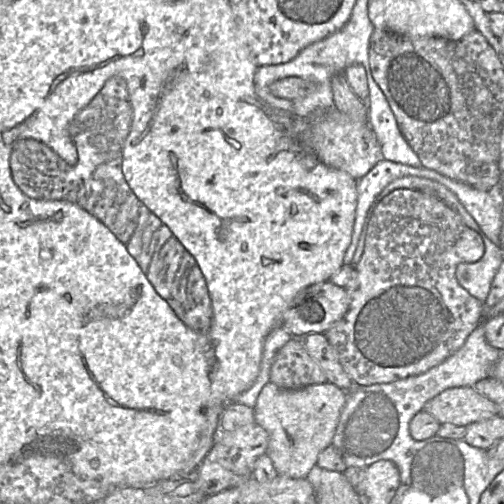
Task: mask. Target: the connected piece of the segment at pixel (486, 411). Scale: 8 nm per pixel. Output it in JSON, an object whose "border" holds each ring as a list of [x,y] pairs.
{"border":[[[461,386],[446,389],[430,399],[423,408],[434,416],[441,424],[454,424],[464,426],[486,420],[498,415],[498,409],[494,402],[479,393],[474,386]]]}

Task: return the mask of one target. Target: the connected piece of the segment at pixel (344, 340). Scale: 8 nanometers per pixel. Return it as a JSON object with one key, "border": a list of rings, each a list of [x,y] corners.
{"border":[[[397,189],[383,198],[374,208],[368,224],[365,247],[360,262],[355,265],[353,281],[346,287],[349,308],[343,318],[329,328],[324,334],[337,353],[338,359],[353,383],[373,385],[390,383],[409,376],[418,375],[439,365],[465,343],[469,335],[484,319],[485,304],[464,289],[456,278],[456,268],[460,263],[477,262],[484,254],[484,242],[481,236],[464,224],[461,217],[440,199],[417,190]]]}

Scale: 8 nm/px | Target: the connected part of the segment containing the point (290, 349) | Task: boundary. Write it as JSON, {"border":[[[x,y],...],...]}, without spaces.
{"border":[[[292,336],[273,361],[270,382],[283,389],[295,390],[312,384],[323,384],[327,378],[300,339]]]}

